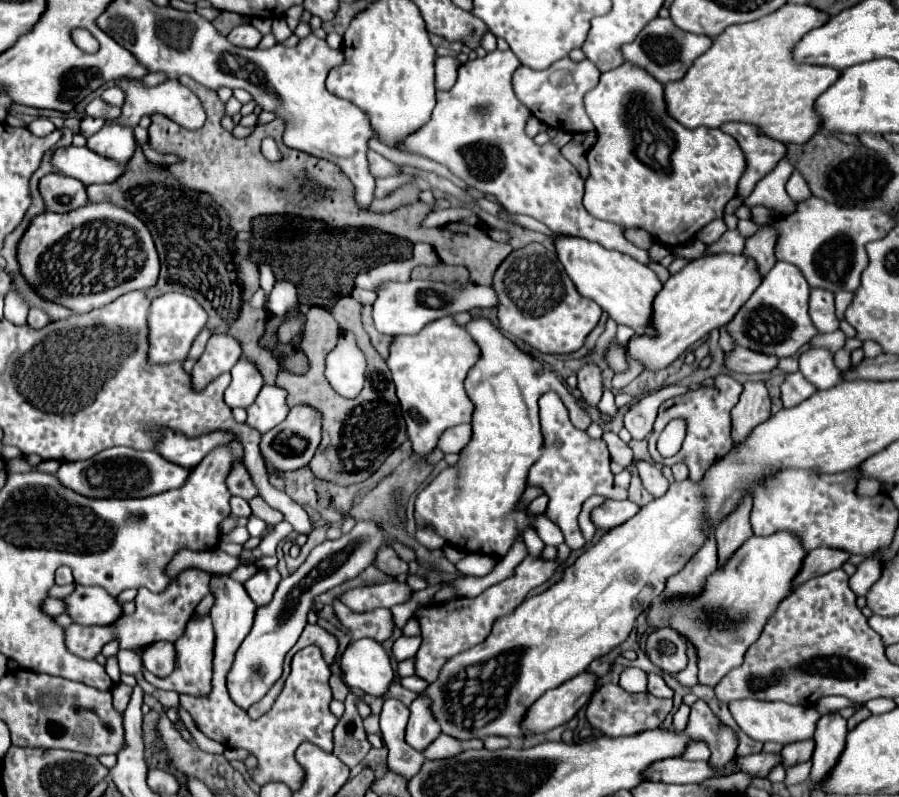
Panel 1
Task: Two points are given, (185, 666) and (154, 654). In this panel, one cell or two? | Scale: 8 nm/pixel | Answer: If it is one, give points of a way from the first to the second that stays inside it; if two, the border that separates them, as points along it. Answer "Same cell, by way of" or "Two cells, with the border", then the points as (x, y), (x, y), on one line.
Two cells, with the border (144, 669), (161, 678), (169, 676), (175, 669), (176, 652), (174, 643)

